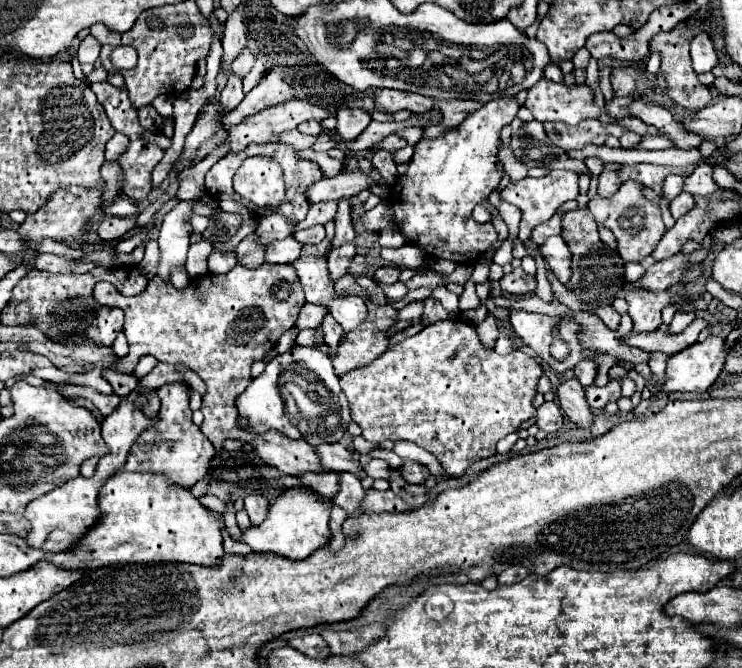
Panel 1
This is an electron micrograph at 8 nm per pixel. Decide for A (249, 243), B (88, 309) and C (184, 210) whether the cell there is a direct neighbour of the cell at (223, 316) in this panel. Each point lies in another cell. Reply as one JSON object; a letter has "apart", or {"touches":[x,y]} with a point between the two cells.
{"A":{"touches":[251,268]},"B":{"touches":[118,293]},"C":{"touches":[163,279]}}

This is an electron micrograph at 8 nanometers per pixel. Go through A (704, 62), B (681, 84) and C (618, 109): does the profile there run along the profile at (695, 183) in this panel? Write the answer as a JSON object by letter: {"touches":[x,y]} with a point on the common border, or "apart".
{"A":"apart","B":"apart","C":"apart"}

